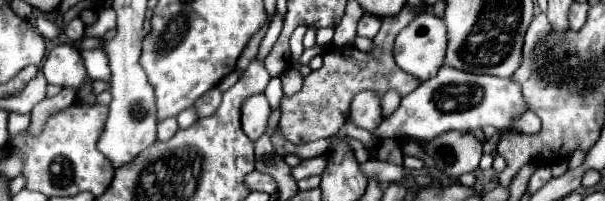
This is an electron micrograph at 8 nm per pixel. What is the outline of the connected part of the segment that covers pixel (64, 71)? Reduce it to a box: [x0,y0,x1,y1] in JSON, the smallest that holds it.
[43,44,107,94]

